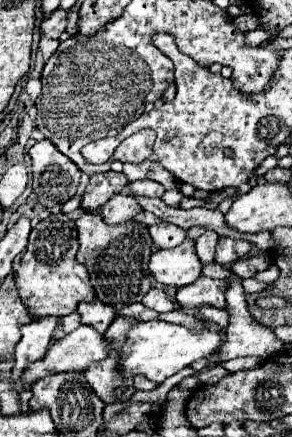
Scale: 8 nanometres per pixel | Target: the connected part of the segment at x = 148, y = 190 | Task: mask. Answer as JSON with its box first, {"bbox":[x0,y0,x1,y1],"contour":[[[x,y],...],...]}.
{"bbox":[129,179,165,197],"contour":[[[139,179],[135,183],[129,183],[129,187],[133,189],[133,193],[143,195],[143,197],[163,197],[165,187],[161,183],[149,181],[149,179]]]}

